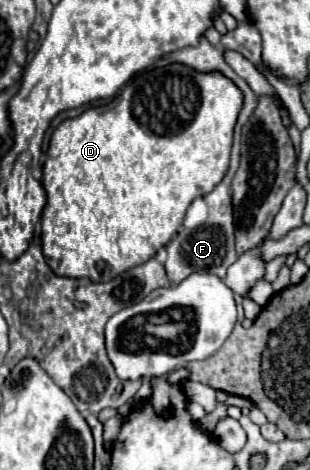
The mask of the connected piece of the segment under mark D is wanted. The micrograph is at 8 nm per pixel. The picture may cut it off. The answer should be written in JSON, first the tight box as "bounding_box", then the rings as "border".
{"bounding_box":[42,63,242,283],"border":[[[172,63],[168,67],[144,71],[144,73],[136,75],[134,81],[130,81],[120,91],[120,95],[116,95],[110,103],[90,107],[80,117],[62,121],[50,137],[46,161],[42,165],[42,187],[44,187],[46,199],[48,199],[48,203],[42,211],[42,253],[46,257],[48,267],[58,277],[72,277],[72,279],[88,277],[94,283],[98,283],[100,281],[100,261],[104,261],[104,265],[110,267],[112,277],[116,277],[122,271],[142,265],[144,261],[154,257],[156,251],[160,247],[164,247],[174,237],[178,227],[182,225],[188,205],[196,197],[204,197],[206,193],[210,193],[226,175],[228,161],[230,161],[232,133],[234,133],[234,125],[236,125],[240,109],[242,109],[242,91],[230,79],[226,79],[222,73],[198,73],[194,69],[188,69],[186,65]]]}

